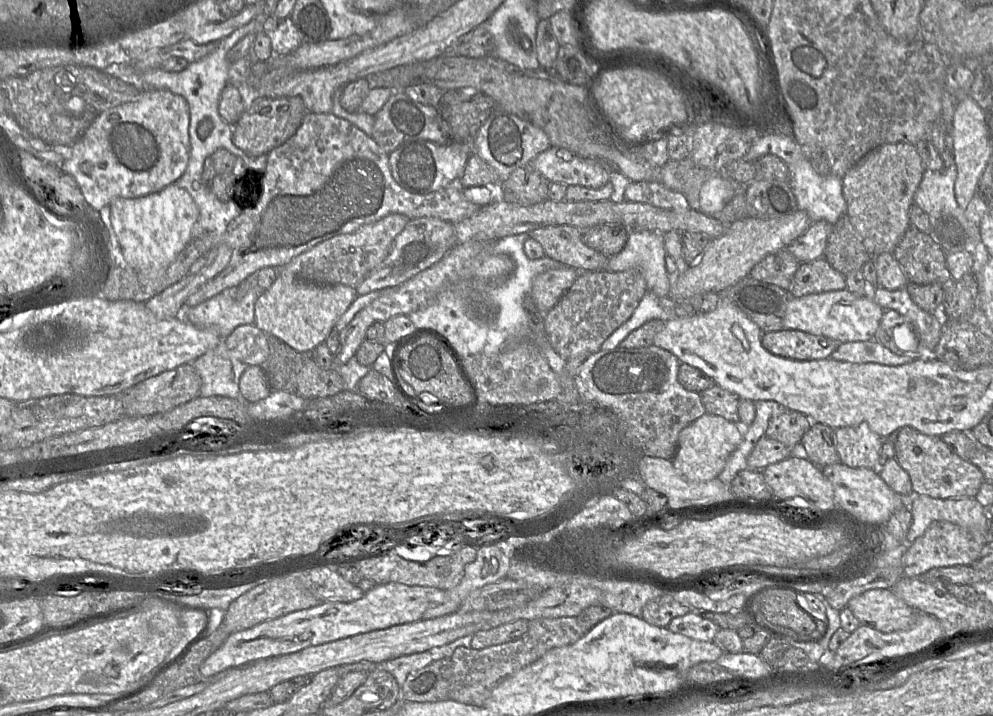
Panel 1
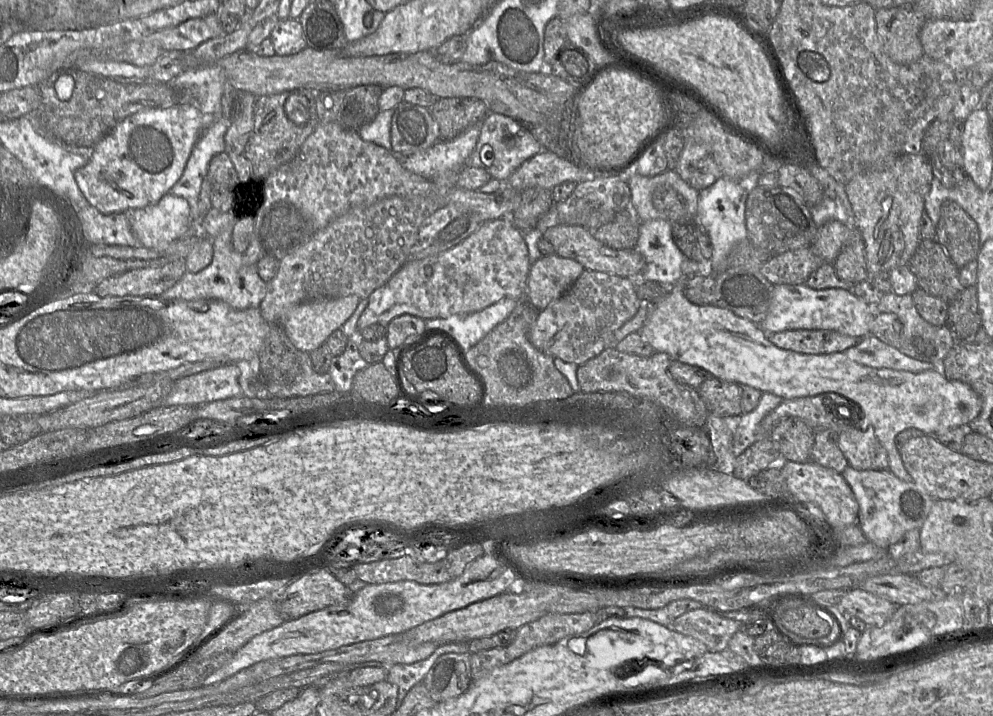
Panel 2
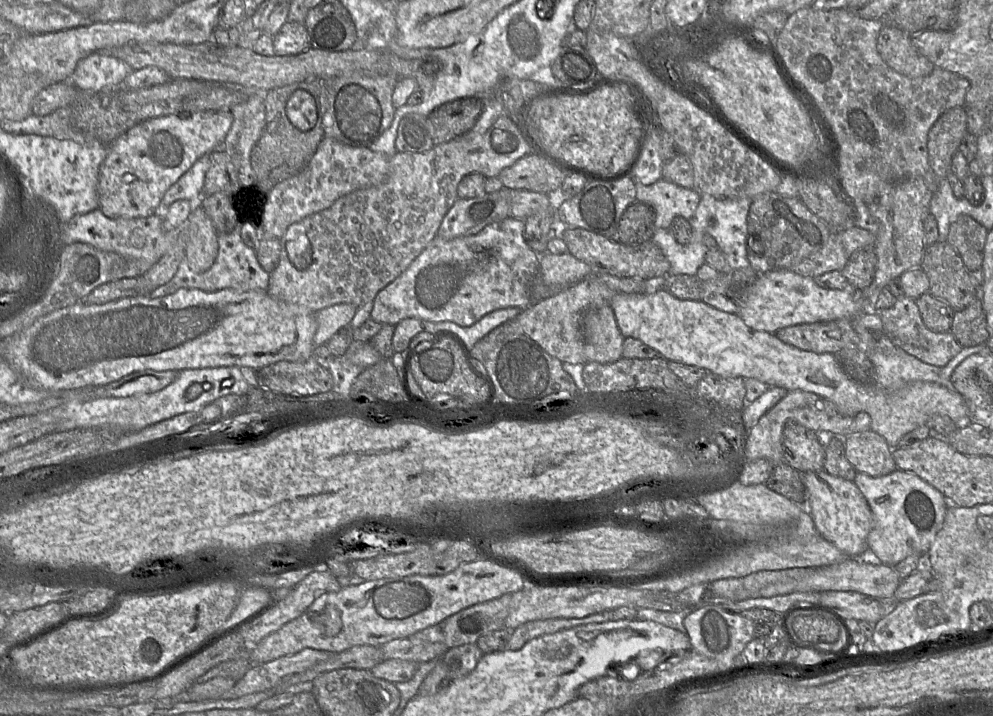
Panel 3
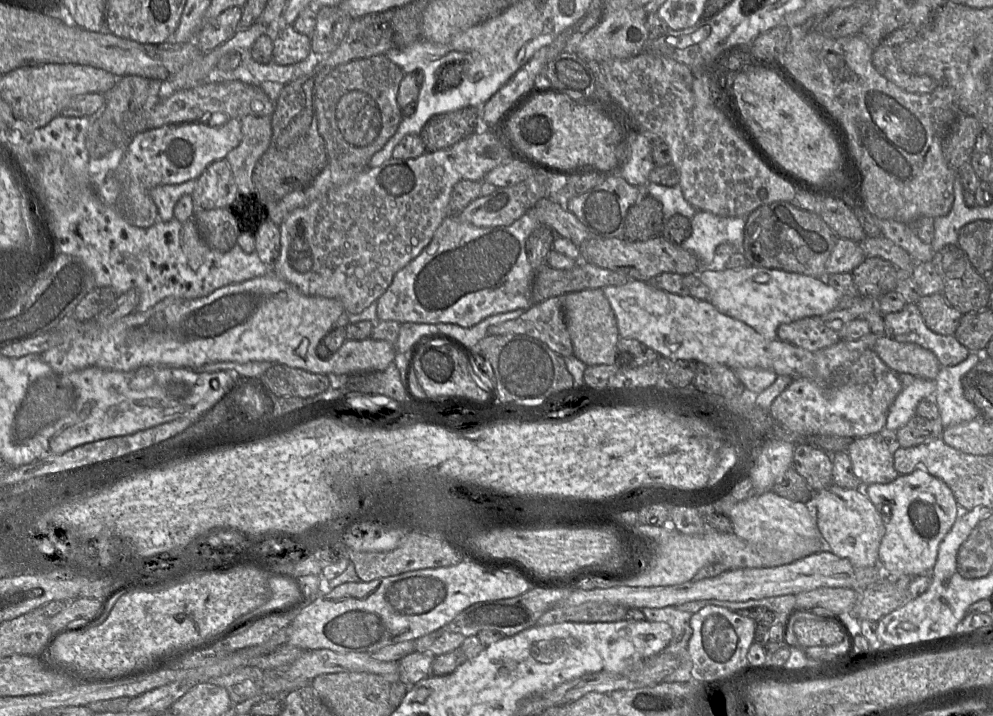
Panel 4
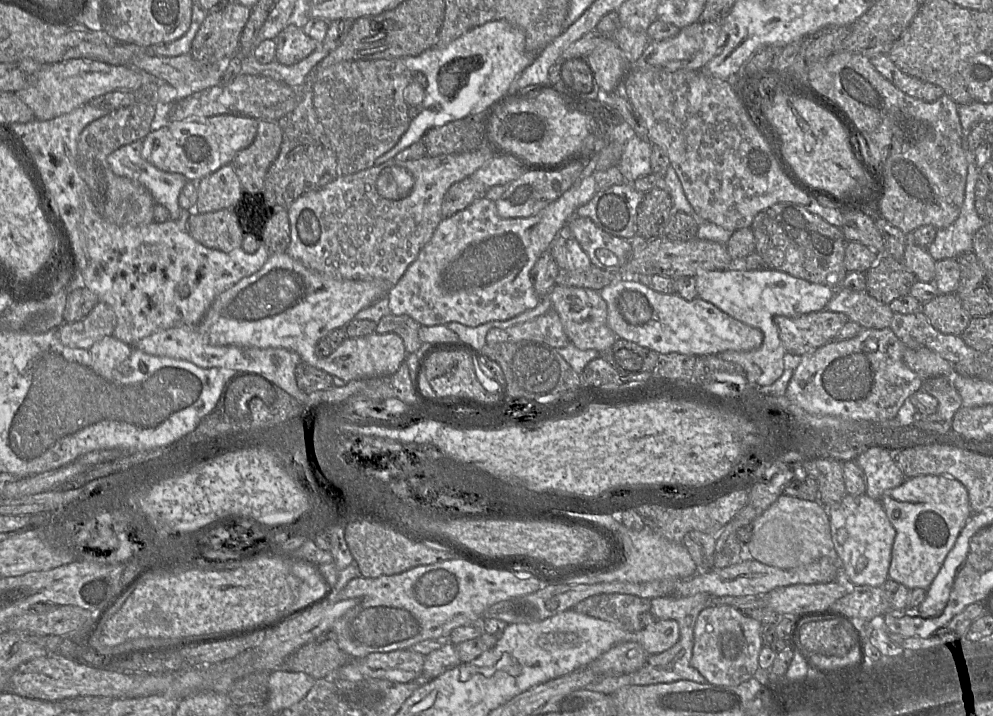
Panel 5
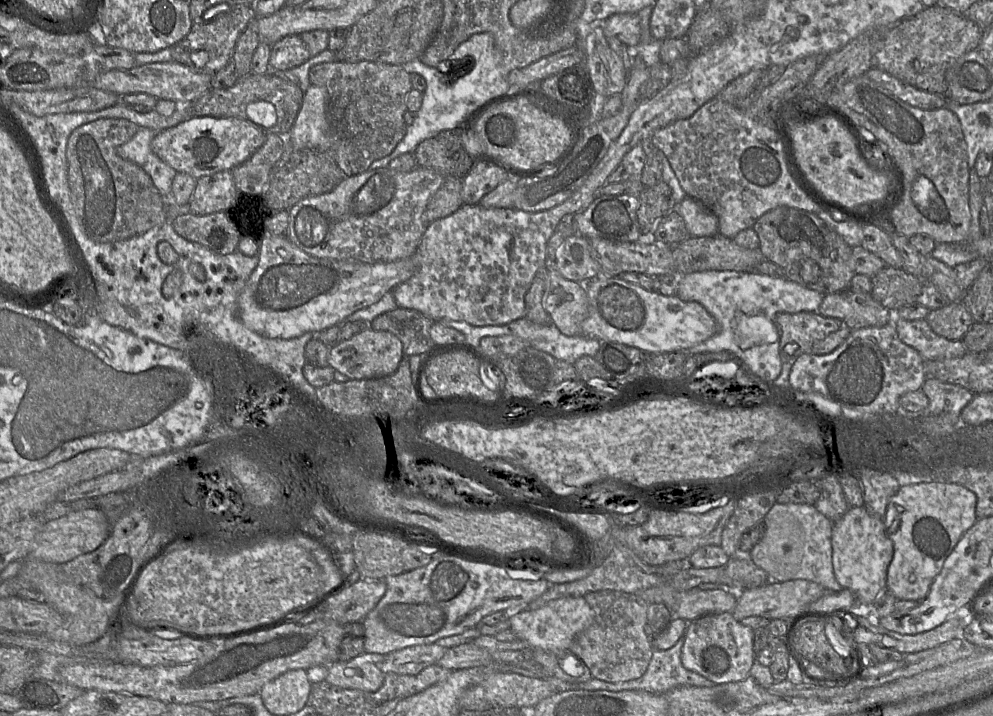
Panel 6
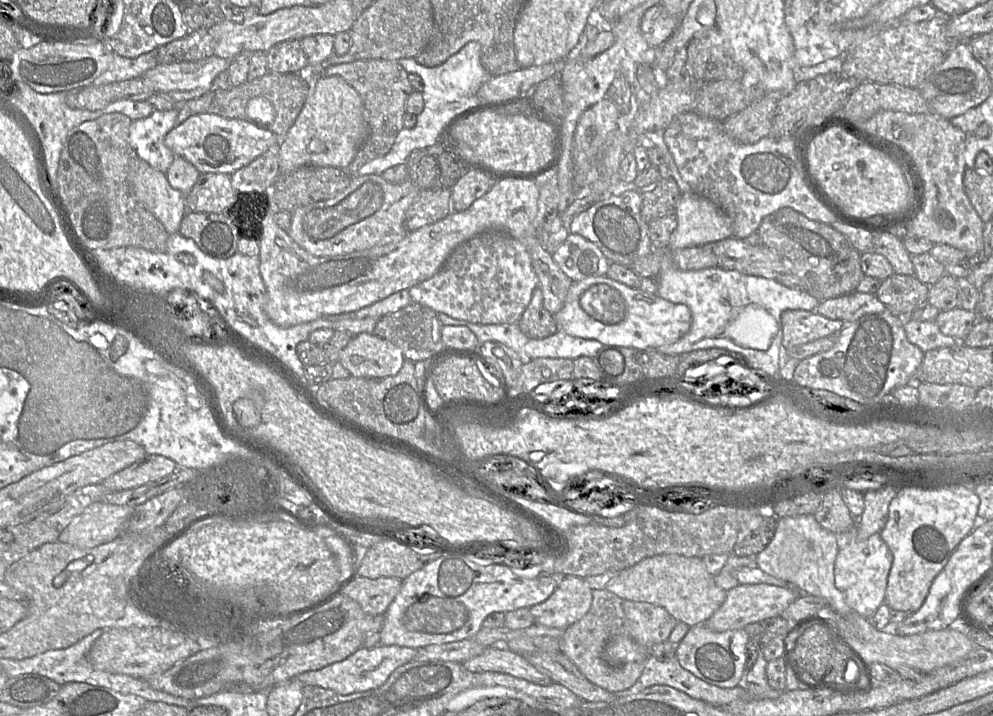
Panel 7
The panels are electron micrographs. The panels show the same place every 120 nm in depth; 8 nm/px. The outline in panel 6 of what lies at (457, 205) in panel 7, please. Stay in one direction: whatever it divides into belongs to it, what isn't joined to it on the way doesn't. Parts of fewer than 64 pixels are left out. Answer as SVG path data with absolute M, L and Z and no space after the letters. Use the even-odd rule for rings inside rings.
M475 160L472 169L462 178L463 205L478 204L508 178L509 175L501 168Z

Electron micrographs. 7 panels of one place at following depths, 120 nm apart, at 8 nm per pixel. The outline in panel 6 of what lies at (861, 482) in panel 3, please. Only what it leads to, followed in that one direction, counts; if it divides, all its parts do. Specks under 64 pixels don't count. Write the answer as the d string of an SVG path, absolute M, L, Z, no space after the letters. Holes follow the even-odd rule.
M929 482L900 487L891 497L884 516L893 542L886 587L897 600L922 601L948 555L961 537L976 523L976 495L956 483Z

